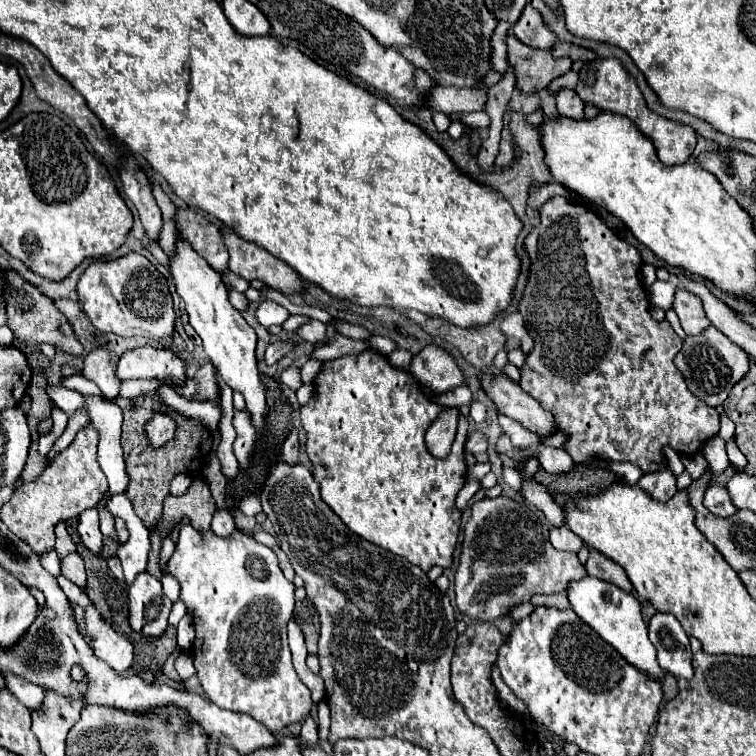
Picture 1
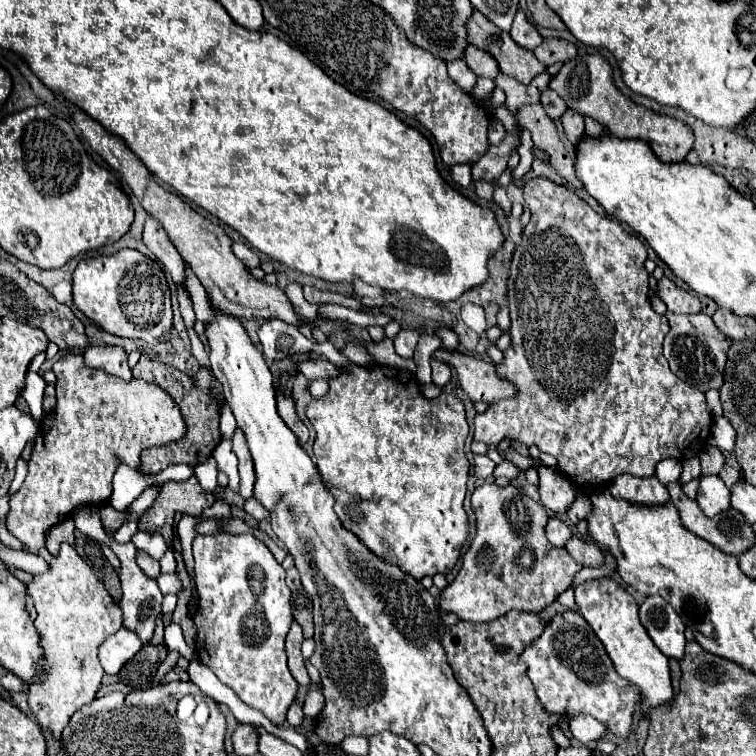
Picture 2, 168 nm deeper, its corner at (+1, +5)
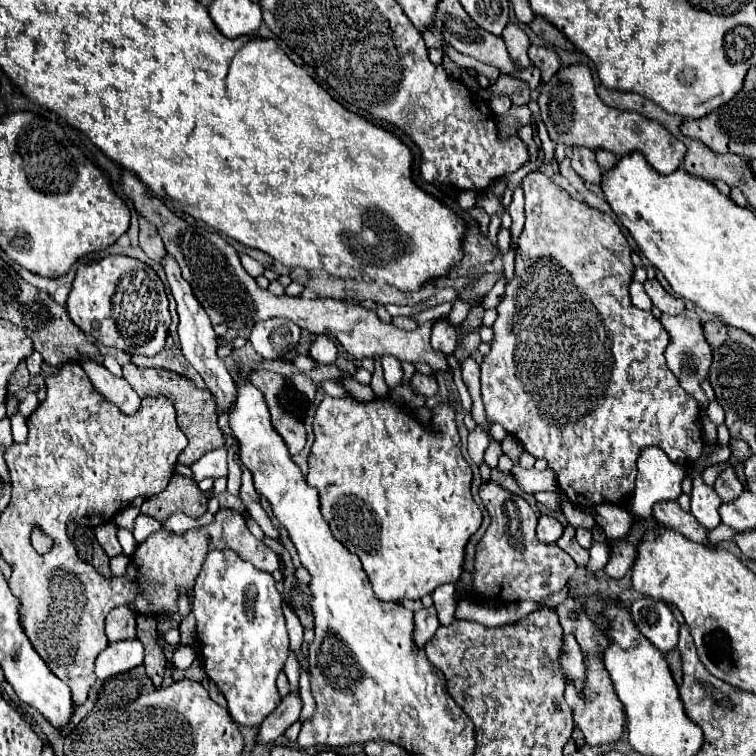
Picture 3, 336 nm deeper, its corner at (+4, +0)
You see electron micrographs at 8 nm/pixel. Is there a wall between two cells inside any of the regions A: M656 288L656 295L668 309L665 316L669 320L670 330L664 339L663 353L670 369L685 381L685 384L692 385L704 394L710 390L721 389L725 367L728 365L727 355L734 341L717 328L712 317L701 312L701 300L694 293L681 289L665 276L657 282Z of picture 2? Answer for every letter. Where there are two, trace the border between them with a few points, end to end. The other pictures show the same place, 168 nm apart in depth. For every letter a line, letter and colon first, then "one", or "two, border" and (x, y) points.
A: two, border (668, 312), (686, 315), (702, 312)

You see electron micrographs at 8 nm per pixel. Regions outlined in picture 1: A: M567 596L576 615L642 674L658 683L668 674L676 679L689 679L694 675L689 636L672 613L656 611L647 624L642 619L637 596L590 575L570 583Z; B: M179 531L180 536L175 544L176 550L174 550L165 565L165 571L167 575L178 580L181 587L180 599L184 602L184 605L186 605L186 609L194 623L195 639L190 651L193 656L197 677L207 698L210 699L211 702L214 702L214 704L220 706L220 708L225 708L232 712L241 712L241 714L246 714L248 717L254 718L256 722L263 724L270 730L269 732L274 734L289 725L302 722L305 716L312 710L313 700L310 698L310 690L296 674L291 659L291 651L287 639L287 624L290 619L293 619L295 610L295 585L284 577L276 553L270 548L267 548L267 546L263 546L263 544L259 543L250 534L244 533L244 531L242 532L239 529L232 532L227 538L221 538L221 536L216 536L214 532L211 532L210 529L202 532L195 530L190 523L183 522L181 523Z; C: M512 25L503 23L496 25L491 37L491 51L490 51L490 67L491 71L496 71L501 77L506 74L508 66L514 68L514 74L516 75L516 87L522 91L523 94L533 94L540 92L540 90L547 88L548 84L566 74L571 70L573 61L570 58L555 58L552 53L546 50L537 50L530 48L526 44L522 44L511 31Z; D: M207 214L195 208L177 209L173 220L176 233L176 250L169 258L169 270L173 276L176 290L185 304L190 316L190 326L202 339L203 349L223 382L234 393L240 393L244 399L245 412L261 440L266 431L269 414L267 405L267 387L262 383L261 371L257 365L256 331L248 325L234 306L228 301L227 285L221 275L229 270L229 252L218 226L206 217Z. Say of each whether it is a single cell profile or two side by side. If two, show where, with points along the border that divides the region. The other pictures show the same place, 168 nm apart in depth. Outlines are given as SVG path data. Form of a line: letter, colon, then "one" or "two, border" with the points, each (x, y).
A: two, border (648, 624), (648, 636), (656, 650), (656, 661), (668, 673)
B: one
C: two, border (510, 30), (506, 32), (504, 38), (506, 58), (509, 64)
D: two, border (177, 239), (183, 239), (221, 274)

